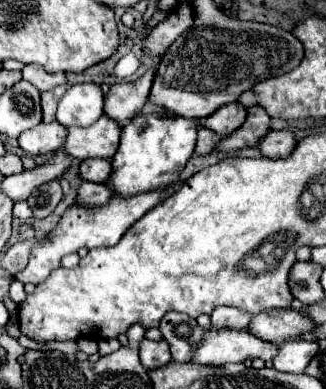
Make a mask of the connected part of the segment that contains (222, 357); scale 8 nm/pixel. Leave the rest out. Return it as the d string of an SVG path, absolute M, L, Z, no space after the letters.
M209 329L199 347L195 347L193 363L199 365L225 365L225 363L243 363L247 359L271 361L277 355L277 345L261 341L247 333L247 329Z

